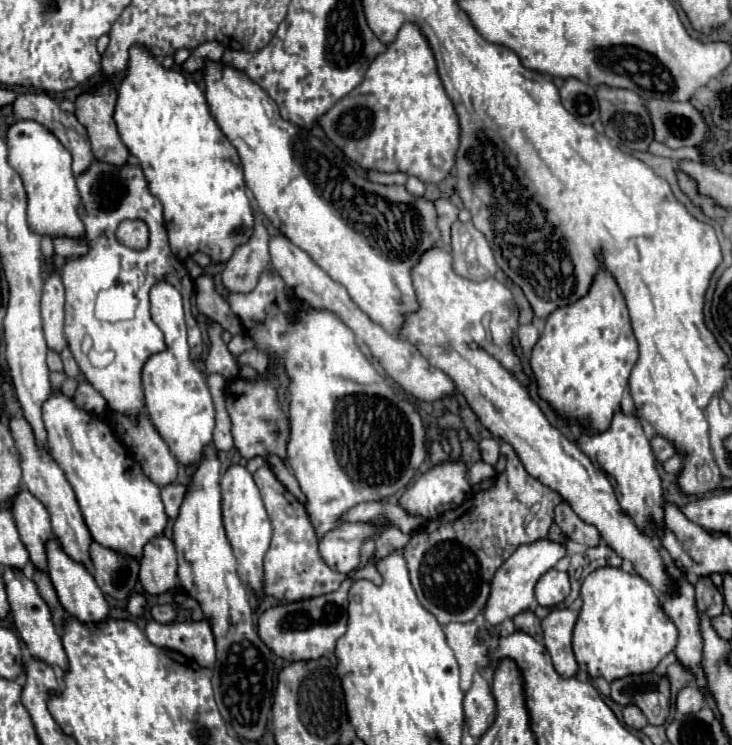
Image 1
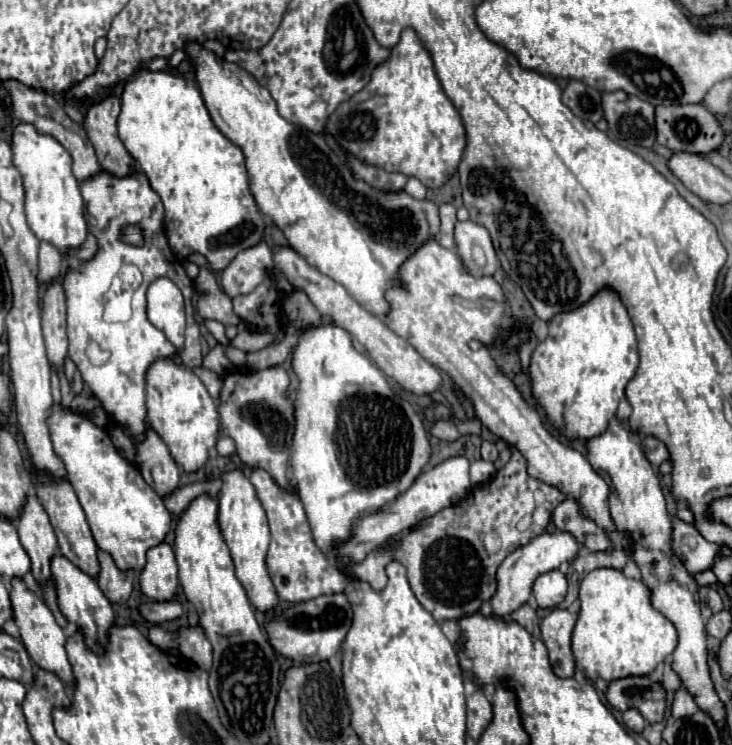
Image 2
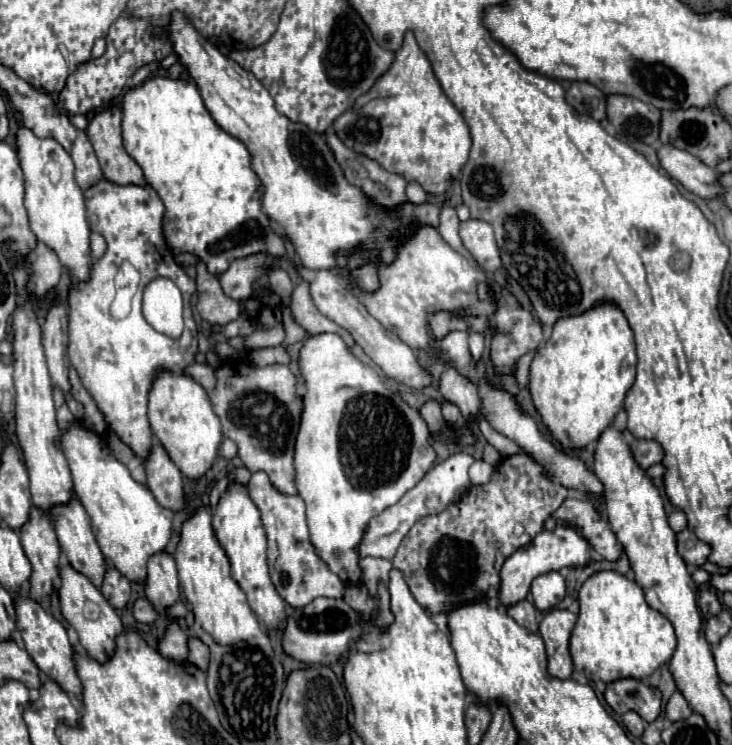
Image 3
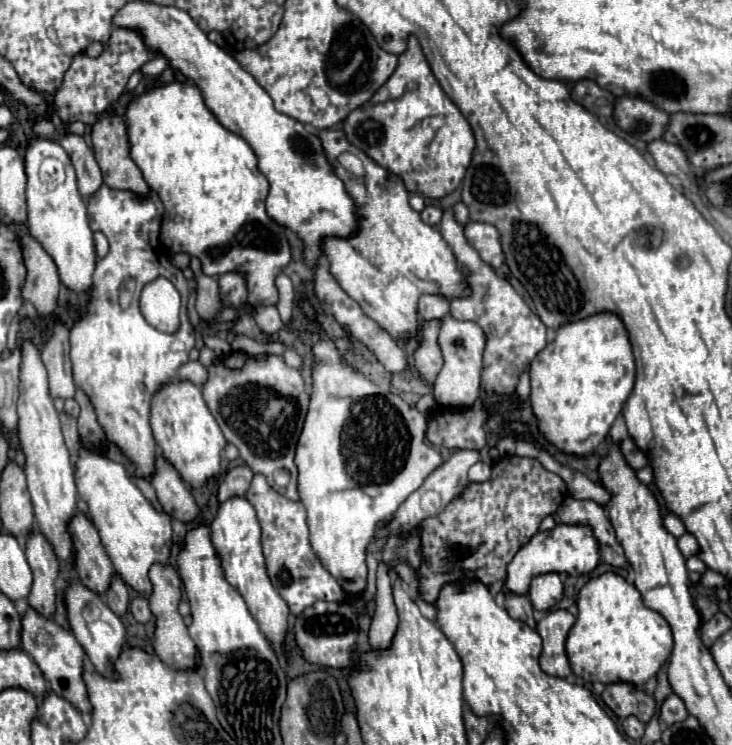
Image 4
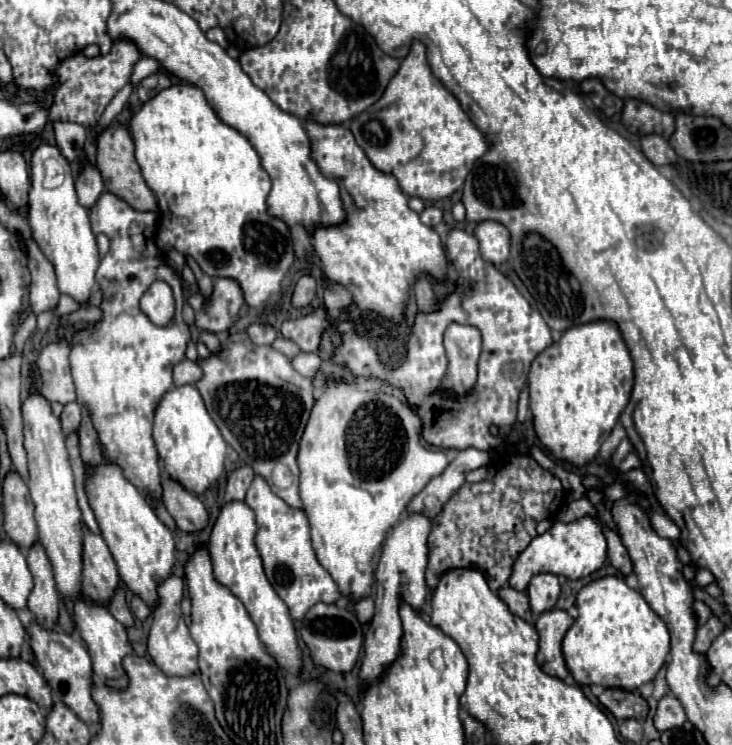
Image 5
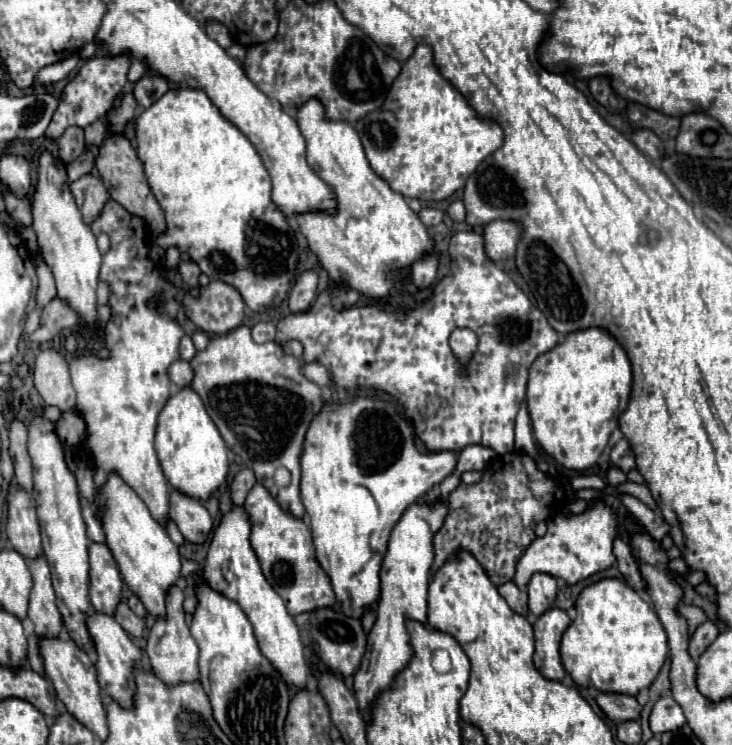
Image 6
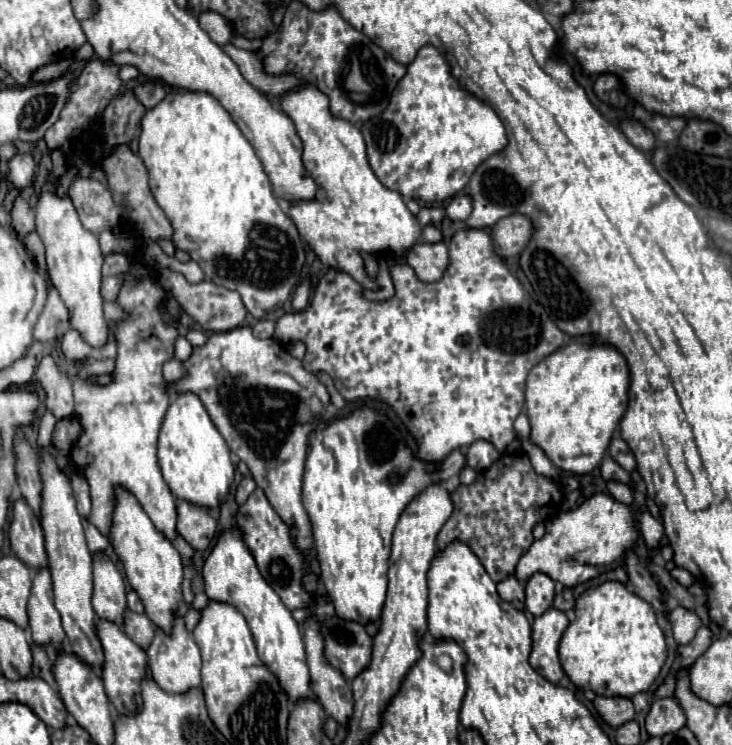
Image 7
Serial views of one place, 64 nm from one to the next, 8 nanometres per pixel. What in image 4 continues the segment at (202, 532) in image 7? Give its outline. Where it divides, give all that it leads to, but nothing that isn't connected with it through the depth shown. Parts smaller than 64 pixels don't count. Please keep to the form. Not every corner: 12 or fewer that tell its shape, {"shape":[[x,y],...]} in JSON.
{"shape":[[156,458],[150,482],[162,510],[192,522],[198,504],[176,468]]}

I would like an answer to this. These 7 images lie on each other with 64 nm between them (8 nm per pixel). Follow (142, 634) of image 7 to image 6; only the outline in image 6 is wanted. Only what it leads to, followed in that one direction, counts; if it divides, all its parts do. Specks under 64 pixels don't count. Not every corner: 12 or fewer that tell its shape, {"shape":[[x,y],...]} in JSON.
{"shape":[[124,600],[116,606],[114,618],[130,636],[146,632],[144,620]]}

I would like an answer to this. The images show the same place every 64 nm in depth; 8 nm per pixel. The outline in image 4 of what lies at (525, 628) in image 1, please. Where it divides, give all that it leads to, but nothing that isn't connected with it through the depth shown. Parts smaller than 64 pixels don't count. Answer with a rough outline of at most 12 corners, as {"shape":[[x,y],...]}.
{"shape":[[506,592],[506,612],[536,628],[528,596]]}

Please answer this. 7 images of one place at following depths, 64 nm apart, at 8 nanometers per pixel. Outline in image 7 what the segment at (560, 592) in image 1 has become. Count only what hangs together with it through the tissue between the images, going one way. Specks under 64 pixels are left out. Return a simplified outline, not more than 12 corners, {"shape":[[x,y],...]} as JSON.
{"shape":[[534,574],[526,610],[542,616],[554,600],[554,580]]}

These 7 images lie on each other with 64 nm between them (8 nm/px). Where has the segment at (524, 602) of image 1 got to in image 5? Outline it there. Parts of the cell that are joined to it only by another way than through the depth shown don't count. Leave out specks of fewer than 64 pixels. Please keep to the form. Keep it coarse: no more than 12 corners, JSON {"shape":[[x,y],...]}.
{"shape":[[594,518],[556,520],[512,566],[524,592],[540,572],[578,580],[606,562]]}

